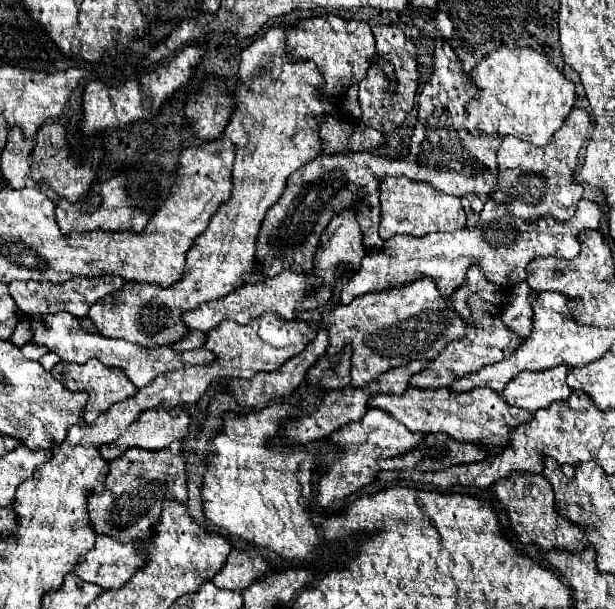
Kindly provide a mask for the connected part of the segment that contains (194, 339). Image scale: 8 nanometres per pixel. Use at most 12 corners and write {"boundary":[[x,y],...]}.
{"boundary":[[187,331],[183,341],[169,345],[175,351],[203,347],[205,333]]}

